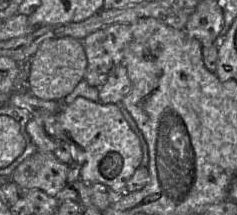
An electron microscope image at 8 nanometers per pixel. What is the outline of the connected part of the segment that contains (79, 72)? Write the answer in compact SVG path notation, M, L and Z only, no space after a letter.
M73 37L46 40L29 61L28 91L39 99L63 103L63 99L84 79L86 68L87 58L80 40Z

